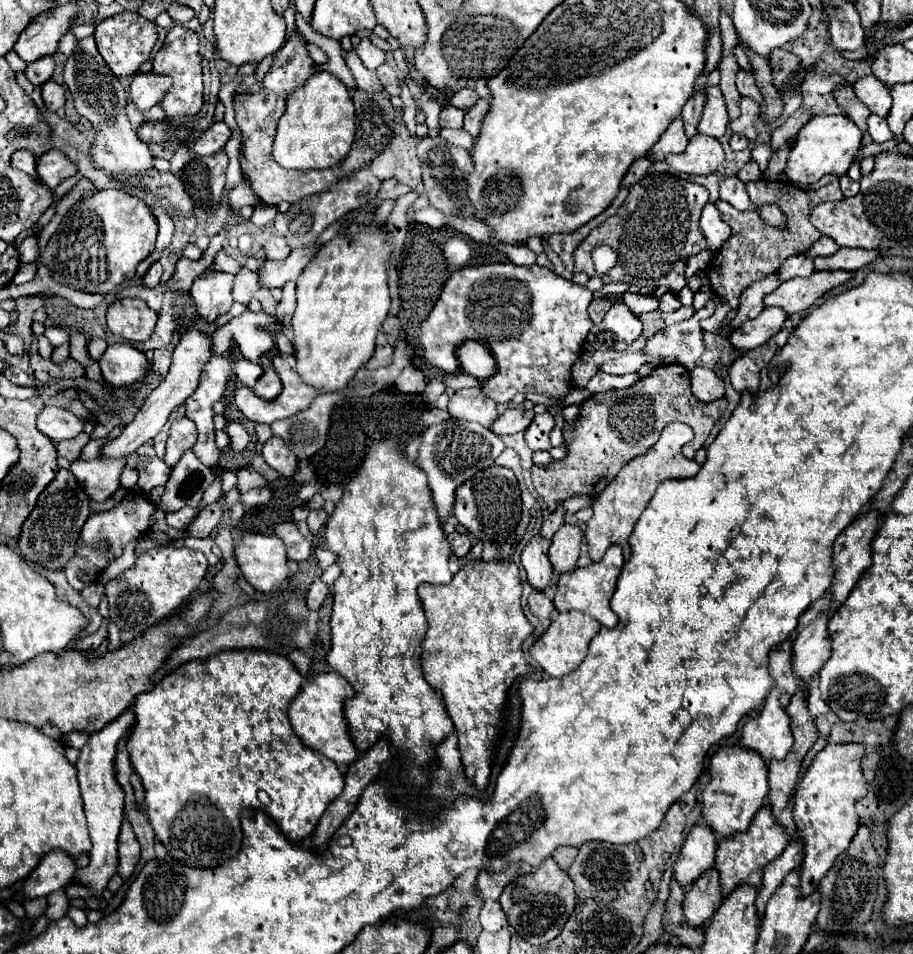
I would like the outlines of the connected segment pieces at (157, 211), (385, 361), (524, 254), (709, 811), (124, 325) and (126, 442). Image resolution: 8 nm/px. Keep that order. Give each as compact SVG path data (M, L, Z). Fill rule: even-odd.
M156 205L153 208L153 213L159 226L156 247L154 249L155 252L164 250L170 245L174 232L174 225L172 220L167 215L167 212L160 205Z
M378 333L376 337L376 351L372 355L372 359L366 363L368 369L378 369L378 367L386 367L392 363L392 345L388 343L384 333Z
M494 243L496 249L508 255L508 259L514 265L532 265L536 263L536 253L532 253L528 247L514 247L514 245L504 245L504 243Z
M740 745L722 747L710 761L710 783L700 795L702 817L706 825L720 837L732 837L734 833L748 831L754 815L764 805L768 795L768 765L764 759Z
M118 299L108 307L108 329L128 343L148 341L156 327L158 313L142 299Z
M190 329L190 331L186 331L186 333L182 335L182 341L180 341L180 343L176 345L176 349L174 349L172 365L170 365L170 371L168 371L166 379L148 395L144 407L136 413L134 421L124 427L122 435L120 435L118 439L114 439L114 441L110 441L110 443L104 445L104 449L102 449L102 455L104 455L104 457L116 457L116 459L118 459L118 457L128 457L128 455L134 453L140 445L144 445L146 441L154 439L154 437L160 433L160 429L162 429L162 425L168 421L170 413L172 413L180 403L184 403L184 401L196 391L200 371L202 371L202 367L206 365L206 361L212 357L210 347L212 347L212 341L210 341L208 335L202 333L202 331Z

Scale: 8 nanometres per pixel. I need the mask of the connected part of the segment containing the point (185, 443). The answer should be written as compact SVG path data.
M178 417L170 427L164 463L168 467L174 467L184 455L184 451L188 451L194 443L196 443L196 425L188 417Z

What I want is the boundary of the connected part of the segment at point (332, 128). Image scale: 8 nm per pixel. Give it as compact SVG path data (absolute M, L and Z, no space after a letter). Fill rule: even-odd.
M316 71L302 89L288 95L286 111L278 121L272 155L284 169L334 169L348 155L354 135L354 103L348 89L336 75Z

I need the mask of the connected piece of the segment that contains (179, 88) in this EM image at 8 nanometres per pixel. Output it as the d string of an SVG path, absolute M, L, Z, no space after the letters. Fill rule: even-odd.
M176 25L168 31L162 49L154 55L154 73L156 75L170 75L172 87L160 99L160 107L166 113L166 119L174 117L194 117L202 109L202 65L198 55L198 35L184 27Z

